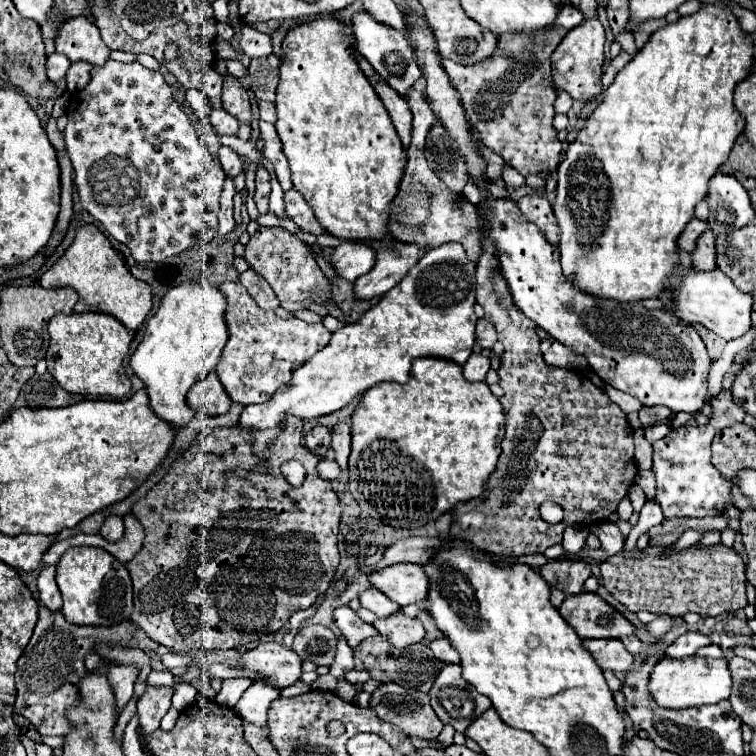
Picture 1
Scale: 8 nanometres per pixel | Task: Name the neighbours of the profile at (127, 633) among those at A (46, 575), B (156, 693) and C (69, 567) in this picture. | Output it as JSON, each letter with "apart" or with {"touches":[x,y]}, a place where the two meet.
{"A":{"touches":[49,607]},"B":"apart","C":{"touches":[90,625]}}

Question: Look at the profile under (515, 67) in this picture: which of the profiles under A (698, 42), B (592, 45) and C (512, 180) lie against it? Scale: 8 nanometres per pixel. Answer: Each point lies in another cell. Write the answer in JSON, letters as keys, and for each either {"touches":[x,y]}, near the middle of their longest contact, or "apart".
{"A":{"touches":[559,165]},"B":{"touches":[555,49]},"C":{"touches":[516,170]}}

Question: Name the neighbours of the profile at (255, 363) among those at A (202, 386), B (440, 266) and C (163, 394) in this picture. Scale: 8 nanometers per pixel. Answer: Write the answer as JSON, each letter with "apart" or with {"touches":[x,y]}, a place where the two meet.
{"A":{"touches":[223,385]},"B":{"touches":[292,374]},"C":{"touches":[226,323]}}

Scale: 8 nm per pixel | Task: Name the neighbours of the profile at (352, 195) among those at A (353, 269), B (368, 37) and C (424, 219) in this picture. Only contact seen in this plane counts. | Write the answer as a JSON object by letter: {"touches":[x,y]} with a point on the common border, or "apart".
{"A":{"touches":[354,240]},"B":{"touches":[354,43]},"C":{"touches":[396,191]}}

